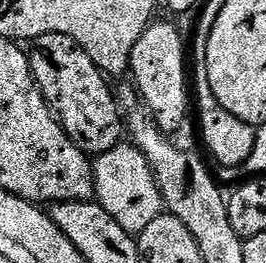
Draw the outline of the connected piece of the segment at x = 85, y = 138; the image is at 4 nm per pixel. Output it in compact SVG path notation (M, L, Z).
M47 34L31 39L26 53L40 95L48 101L48 107L67 132L68 139L78 149L95 156L121 145L122 110L117 95L108 87L109 79L104 71L82 52L77 42L70 40L70 36Z

